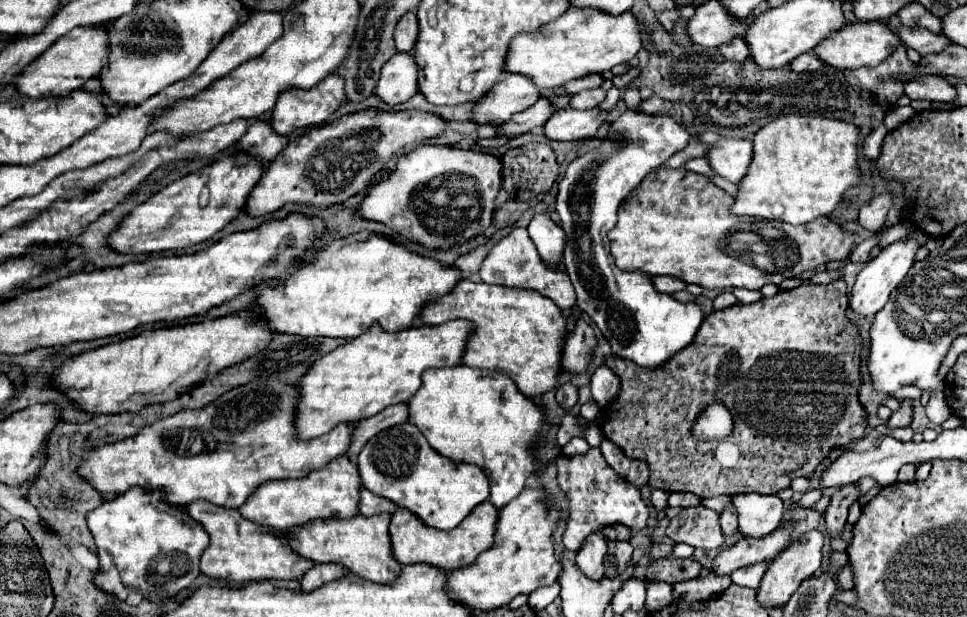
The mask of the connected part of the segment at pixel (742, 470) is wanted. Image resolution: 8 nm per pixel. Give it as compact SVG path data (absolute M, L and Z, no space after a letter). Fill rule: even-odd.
M842 279L832 281L828 285L814 285L810 281L802 281L800 287L790 289L790 291L778 291L774 297L760 299L756 303L744 305L736 303L732 307L712 311L710 315L704 317L702 327L698 329L698 335L694 341L682 349L682 353L674 355L662 369L650 371L644 367L638 367L636 363L620 357L608 357L608 367L620 377L622 389L616 397L616 401L606 409L606 419L602 423L602 433L606 433L606 439L616 443L628 457L632 459L644 459L650 465L650 481L648 485L652 489L662 489L666 493L672 491L690 491L698 497L716 497L716 495L738 495L738 493L778 493L790 487L792 479L796 477L812 477L818 465L828 457L828 453L836 447L850 445L852 441L860 439L866 431L866 409L858 401L858 389L862 385L862 375L860 375L860 351L862 351L862 337L858 327L846 317L846 305L848 305L848 295L846 295L846 283ZM720 395L720 399L730 405L730 411L734 415L734 431L728 439L720 443L696 443L690 437L690 427L696 415L700 413L700 403L706 403L710 397Z

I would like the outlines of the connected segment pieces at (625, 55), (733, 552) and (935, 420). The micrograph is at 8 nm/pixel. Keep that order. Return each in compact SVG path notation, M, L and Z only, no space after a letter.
M570 7L564 15L542 25L538 31L514 37L506 57L506 71L528 75L538 87L550 89L590 73L604 73L618 63L626 63L636 57L640 47L642 25L632 11L610 17L610 13L598 13L598 9Z
M786 523L784 527L778 527L774 533L766 535L766 537L746 537L740 539L736 545L732 545L730 549L724 549L716 561L714 561L714 571L718 575L730 575L732 571L746 567L746 565L754 565L760 561L770 561L774 559L780 551L786 549L788 541L792 539L792 531L794 531L796 523Z
M937 391L931 395L925 411L933 424L942 424L951 416L944 391Z

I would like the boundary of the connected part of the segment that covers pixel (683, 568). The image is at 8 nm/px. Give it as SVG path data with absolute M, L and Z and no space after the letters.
M666 557L666 559L656 559L648 565L646 579L678 583L678 581L688 581L688 579L700 577L700 573L702 573L702 565L696 559Z

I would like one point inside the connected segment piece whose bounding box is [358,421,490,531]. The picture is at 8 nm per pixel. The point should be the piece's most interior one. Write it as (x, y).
(399, 464)

